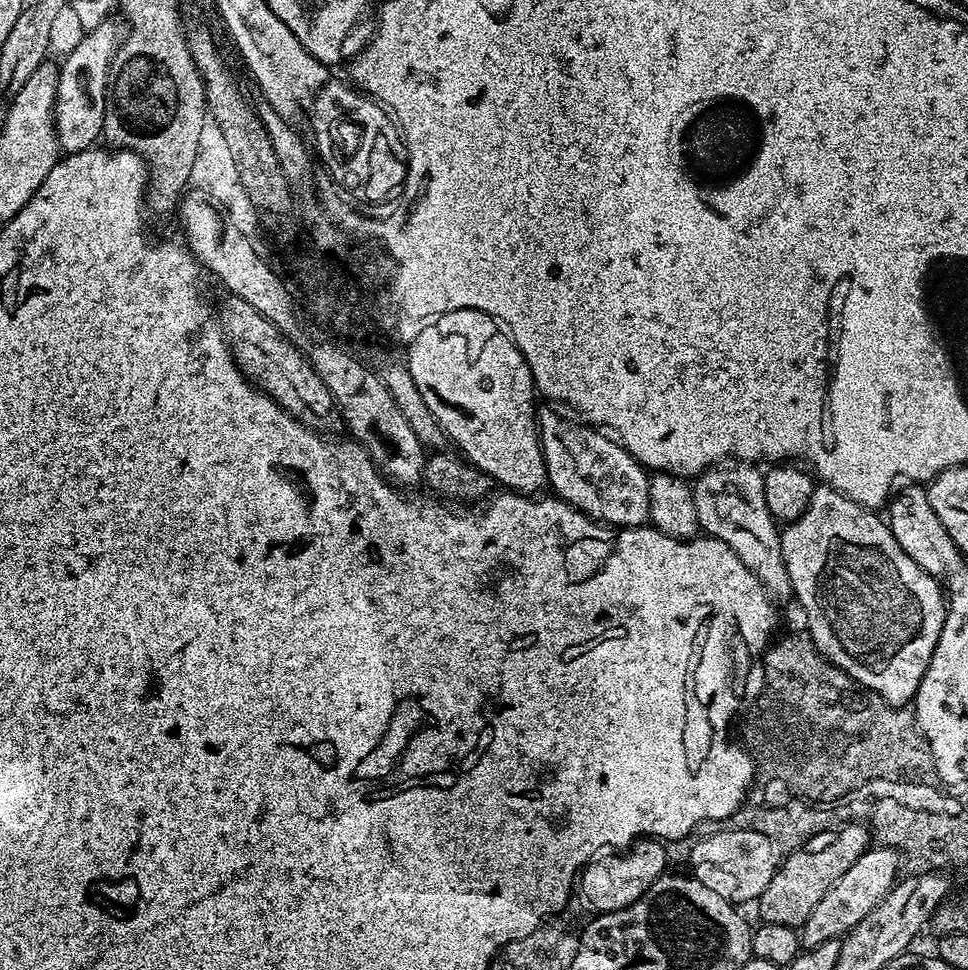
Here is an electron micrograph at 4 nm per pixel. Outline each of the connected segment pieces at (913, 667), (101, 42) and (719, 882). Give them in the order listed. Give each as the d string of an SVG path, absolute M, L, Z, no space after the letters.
M816 486L812 489L812 497L806 506L806 510L794 521L785 523L780 534L780 549L786 570L790 574L792 583L792 596L800 603L804 616L808 619L806 629L812 635L816 650L829 665L840 668L850 679L856 681L862 689L874 691L881 696L886 703L893 706L904 706L915 697L918 686L926 674L926 666L930 666L930 658L934 654L934 646L938 646L938 638L942 634L944 625L944 613L946 611L946 596L942 591L940 581L936 580L902 546L898 546L898 538L888 528L883 519L880 520L871 508L863 508L858 502L846 498L838 490L827 486Z
M109 18L100 26L85 31L82 42L70 50L68 56L63 57L59 65L60 78L58 80L58 94L56 95L56 134L60 138L61 149L65 153L81 152L93 147L101 139L104 130L104 107L108 101L108 75L112 69L112 59L116 57L116 51L120 49L122 28Z
M728 828L725 832L712 832L709 836L702 837L688 852L688 860L692 863L691 875L702 882L702 886L710 886L714 894L722 894L722 898L732 904L746 902L748 899L759 900L760 895L770 886L770 878L774 878L778 867L777 845L769 833L768 836L764 832L755 832L752 828Z

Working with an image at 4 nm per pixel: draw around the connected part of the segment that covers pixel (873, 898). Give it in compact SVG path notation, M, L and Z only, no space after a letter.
M869 847L862 858L858 858L858 862L854 862L854 866L850 866L850 870L846 870L830 890L826 890L818 906L810 910L810 918L800 925L801 949L817 948L822 946L822 942L840 940L852 932L854 926L858 926L858 922L862 922L862 918L866 918L866 914L870 914L870 910L874 910L874 906L878 906L878 902L882 902L882 898L886 898L888 891L897 884L900 868L902 870L902 856L895 848Z

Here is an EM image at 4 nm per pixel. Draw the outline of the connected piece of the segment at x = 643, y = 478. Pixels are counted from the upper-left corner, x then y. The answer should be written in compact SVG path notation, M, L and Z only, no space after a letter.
M548 408L539 409L539 436L546 462L547 487L559 499L565 500L570 506L574 506L579 512L586 514L592 520L597 520L600 524L607 524L616 530L645 527L649 523L650 490L648 489L649 473L644 465L638 463L625 450L619 439L613 438L607 431L587 422L581 422L579 419L576 420L567 420L566 417L559 416Z

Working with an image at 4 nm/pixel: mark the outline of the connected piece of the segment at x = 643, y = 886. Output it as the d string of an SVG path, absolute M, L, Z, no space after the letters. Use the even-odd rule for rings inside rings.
M641 838L636 840L622 856L612 852L601 855L585 865L581 871L578 886L593 911L613 912L632 905L662 876L666 871L668 856L666 847L659 839ZM610 855L610 856L608 856Z

